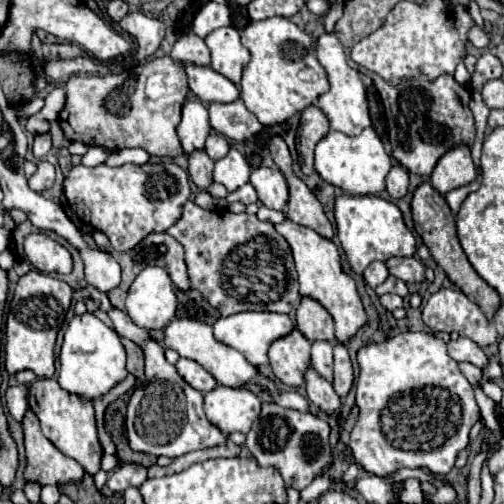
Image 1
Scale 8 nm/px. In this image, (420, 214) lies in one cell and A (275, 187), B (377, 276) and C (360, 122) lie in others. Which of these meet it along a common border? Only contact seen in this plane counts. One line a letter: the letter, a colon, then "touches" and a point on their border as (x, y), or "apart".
A: apart
B: apart
C: apart

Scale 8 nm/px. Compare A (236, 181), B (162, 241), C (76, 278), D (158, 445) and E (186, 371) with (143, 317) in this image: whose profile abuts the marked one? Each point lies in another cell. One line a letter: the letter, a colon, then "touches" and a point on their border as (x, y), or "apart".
A: apart
B: touches (155, 265)
C: apart
D: touches (135, 323)
E: apart

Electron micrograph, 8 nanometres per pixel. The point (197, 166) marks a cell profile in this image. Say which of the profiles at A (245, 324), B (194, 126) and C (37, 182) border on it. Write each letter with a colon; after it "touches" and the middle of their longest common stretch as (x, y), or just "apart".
A: apart
B: touches (194, 151)
C: apart

